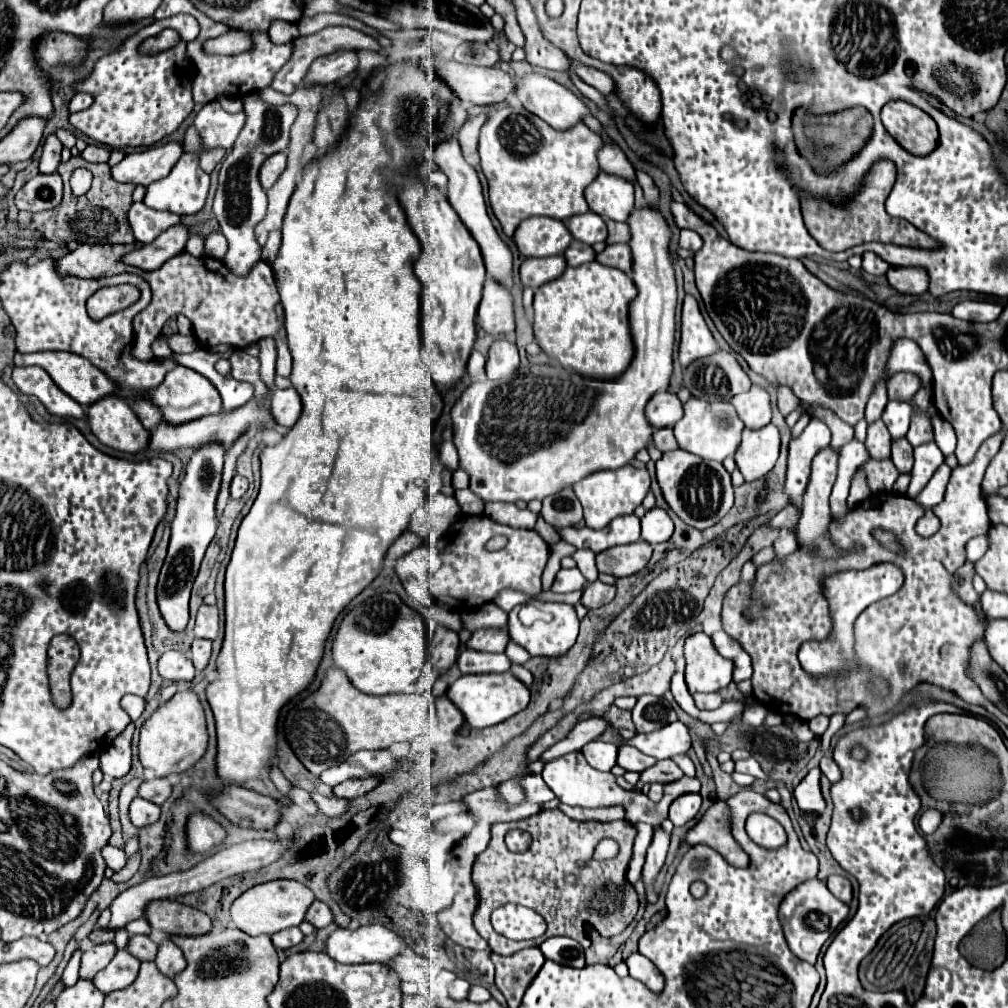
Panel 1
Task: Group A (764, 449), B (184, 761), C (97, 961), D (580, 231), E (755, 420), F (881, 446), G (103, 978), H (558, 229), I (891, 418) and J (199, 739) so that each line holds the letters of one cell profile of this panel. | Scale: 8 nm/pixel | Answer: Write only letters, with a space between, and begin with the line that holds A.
A
B J
C
D
E
F
G
H
I

